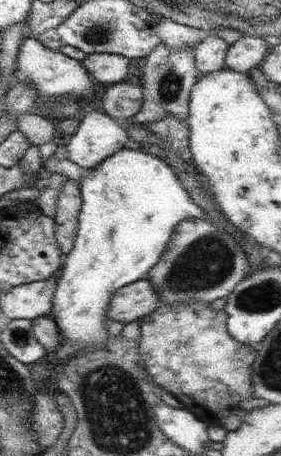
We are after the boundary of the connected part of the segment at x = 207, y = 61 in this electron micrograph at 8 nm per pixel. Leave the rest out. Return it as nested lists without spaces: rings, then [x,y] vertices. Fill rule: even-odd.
[[[211,35],[199,42],[199,46],[194,49],[194,60],[199,75],[205,76],[222,70],[227,49],[229,49],[229,44],[219,36]]]

